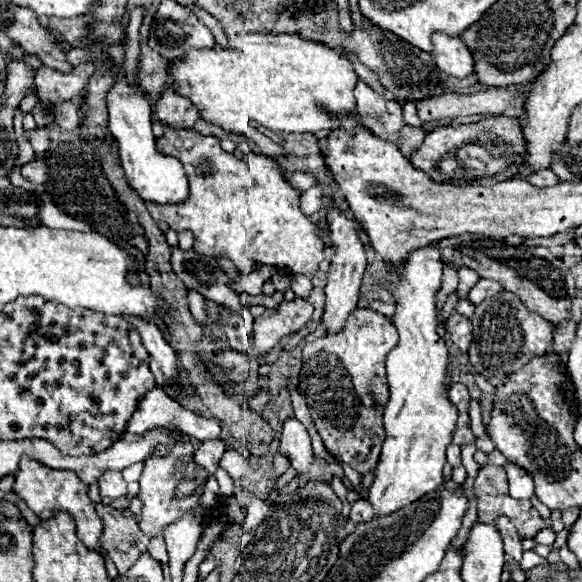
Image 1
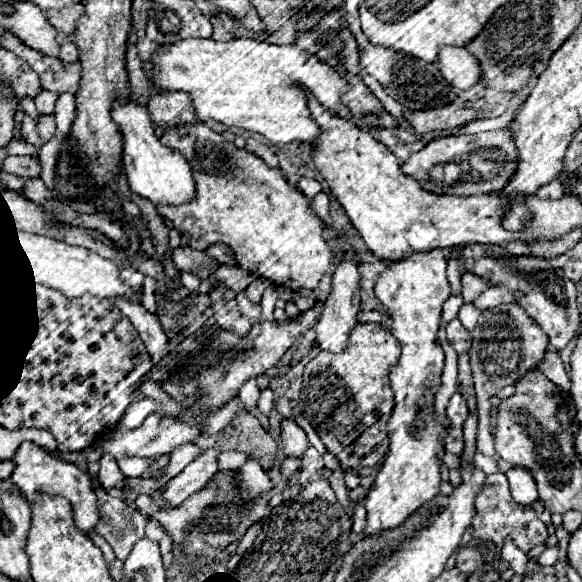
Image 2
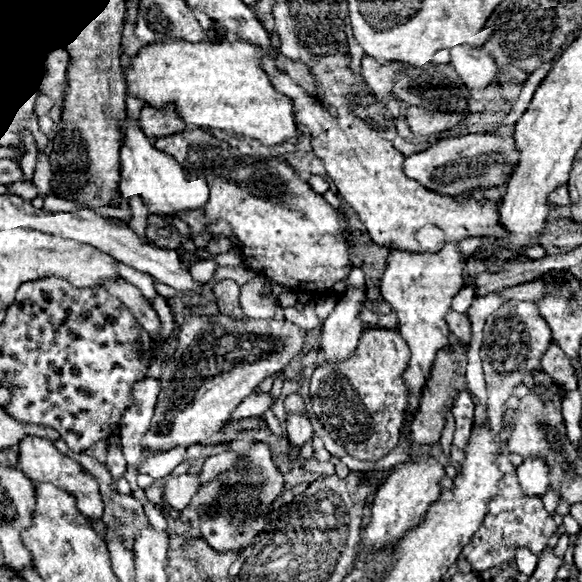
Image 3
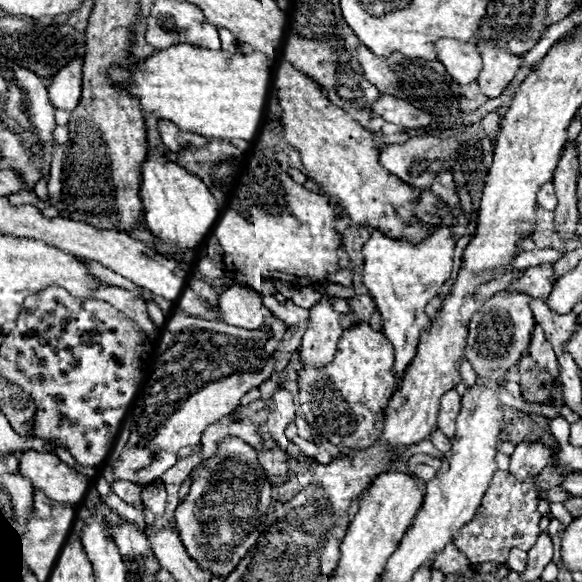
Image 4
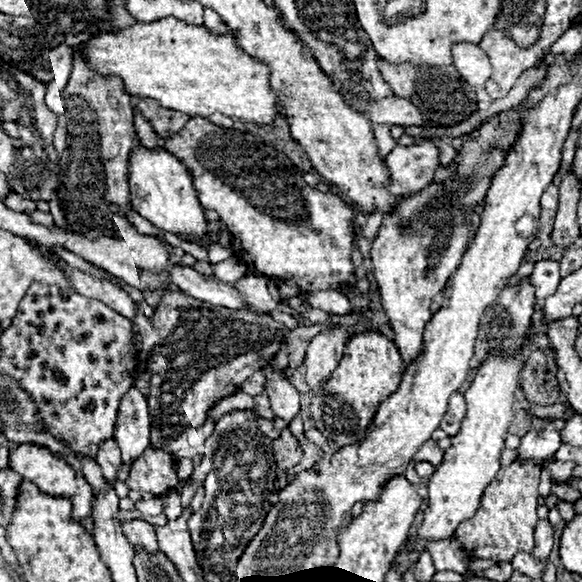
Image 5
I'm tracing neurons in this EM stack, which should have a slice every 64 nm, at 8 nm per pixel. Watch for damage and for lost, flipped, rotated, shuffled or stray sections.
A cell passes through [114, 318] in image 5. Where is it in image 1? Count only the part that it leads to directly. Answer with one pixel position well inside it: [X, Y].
[73, 377]

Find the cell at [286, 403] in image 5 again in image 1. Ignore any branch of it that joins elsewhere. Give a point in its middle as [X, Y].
[296, 445]

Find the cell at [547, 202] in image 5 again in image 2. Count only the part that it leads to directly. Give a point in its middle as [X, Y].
[552, 191]

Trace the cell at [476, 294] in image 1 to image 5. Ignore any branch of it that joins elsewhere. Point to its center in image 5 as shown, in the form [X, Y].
[546, 276]

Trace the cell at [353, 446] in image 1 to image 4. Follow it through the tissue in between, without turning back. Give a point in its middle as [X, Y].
[344, 402]

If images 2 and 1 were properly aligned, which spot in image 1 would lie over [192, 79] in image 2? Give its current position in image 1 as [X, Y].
[192, 87]

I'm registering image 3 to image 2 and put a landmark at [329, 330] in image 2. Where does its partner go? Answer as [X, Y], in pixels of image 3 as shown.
[337, 327]

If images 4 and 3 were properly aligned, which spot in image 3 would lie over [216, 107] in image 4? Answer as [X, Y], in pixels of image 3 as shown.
[194, 97]

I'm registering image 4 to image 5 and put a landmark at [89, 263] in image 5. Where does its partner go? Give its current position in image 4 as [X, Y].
[95, 262]

